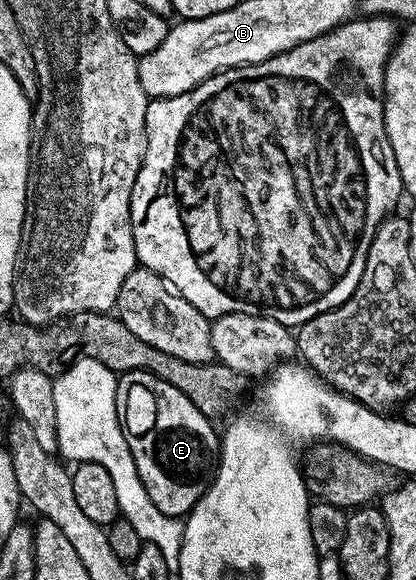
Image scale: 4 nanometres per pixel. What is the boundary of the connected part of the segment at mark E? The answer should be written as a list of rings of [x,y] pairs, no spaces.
[[[132,370],[119,375],[116,383],[116,411],[120,417],[120,427],[126,436],[126,444],[134,456],[138,476],[154,500],[154,508],[171,518],[183,519],[198,504],[198,500],[208,490],[212,476],[218,469],[221,435],[215,430],[213,419],[206,417],[178,388],[166,384],[158,376],[145,370]]]

